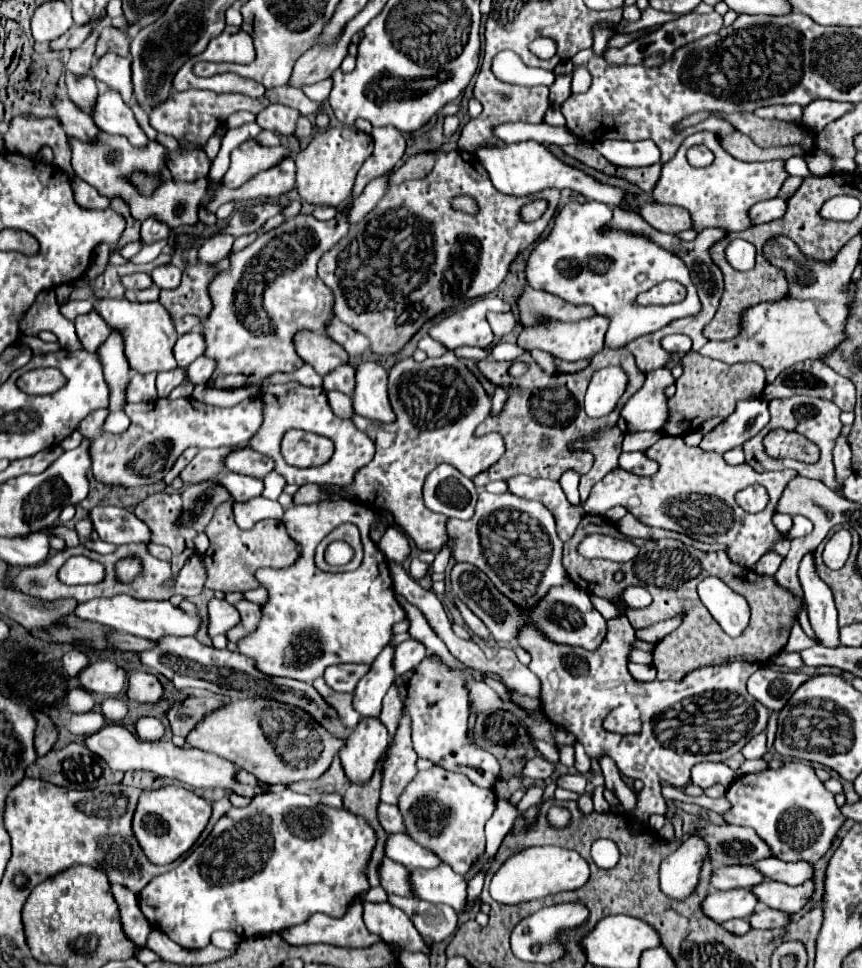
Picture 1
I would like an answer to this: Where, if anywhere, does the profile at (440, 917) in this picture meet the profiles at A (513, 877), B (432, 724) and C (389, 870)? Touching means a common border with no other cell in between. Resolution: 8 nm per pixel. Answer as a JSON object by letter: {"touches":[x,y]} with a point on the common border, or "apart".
{"A":"apart","B":"apart","C":{"touches":[400,895]}}

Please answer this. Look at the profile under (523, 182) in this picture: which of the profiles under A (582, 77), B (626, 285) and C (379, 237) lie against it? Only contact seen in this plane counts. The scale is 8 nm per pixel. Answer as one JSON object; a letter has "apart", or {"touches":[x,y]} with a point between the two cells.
{"A":"apart","B":{"touches":[600,201]},"C":{"touches":[505,193]}}

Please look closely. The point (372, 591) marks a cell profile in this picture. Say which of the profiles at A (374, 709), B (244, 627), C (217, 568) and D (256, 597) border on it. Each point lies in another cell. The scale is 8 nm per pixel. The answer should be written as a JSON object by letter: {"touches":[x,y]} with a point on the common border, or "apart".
{"A":{"touches":[379,653]},"B":{"touches":[254,628]},"C":{"touches":[280,567]},"D":{"touches":[266,593]}}

